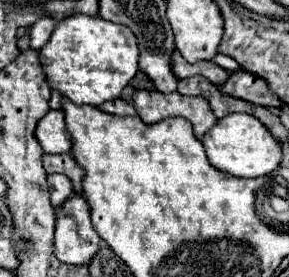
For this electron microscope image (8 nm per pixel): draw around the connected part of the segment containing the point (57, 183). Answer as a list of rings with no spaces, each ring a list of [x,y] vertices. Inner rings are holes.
[[[49,175],[47,183],[49,183],[49,193],[51,193],[51,205],[55,209],[59,205],[63,205],[63,201],[67,201],[67,197],[75,195],[73,183],[65,175]]]

